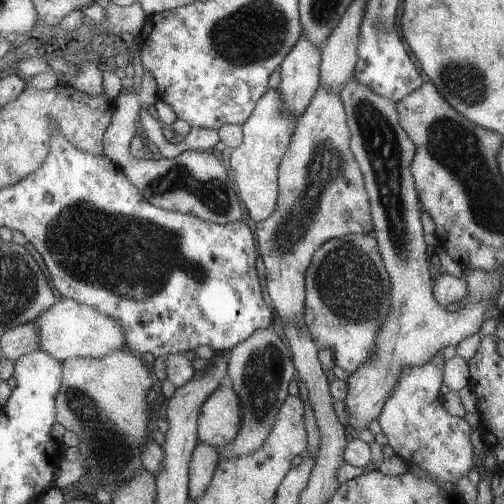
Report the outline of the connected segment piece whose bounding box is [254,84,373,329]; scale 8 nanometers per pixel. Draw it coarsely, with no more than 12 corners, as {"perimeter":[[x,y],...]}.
{"perimeter":[[320,84],[255,224],[277,329],[304,324],[305,269],[371,234],[340,95]]}

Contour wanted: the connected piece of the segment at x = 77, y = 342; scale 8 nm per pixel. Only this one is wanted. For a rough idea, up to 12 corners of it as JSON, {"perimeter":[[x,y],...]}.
{"perimeter":[[65,297],[33,322],[59,362],[126,348],[117,320]]}

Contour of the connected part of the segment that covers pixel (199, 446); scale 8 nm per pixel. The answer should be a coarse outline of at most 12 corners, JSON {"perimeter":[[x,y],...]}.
{"perimeter":[[197,441],[188,462],[188,498],[199,498],[218,462]]}

